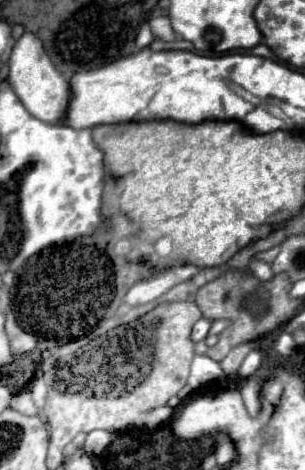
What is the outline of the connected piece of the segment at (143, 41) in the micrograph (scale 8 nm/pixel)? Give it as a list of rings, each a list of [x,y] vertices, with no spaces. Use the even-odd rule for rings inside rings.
[[[144,20],[144,22],[142,22],[142,28],[140,28],[138,36],[136,36],[136,48],[138,48],[138,50],[148,48],[152,40],[154,40],[154,36],[152,36],[152,32],[150,32],[150,26],[148,26],[148,22]]]

